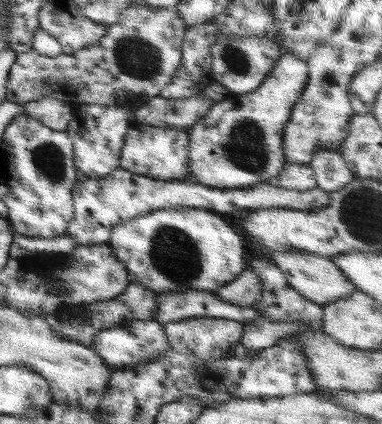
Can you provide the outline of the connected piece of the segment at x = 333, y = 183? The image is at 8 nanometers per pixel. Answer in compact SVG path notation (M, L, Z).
M320 150L309 165L314 170L317 186L326 192L339 191L356 179L354 172L337 152Z

